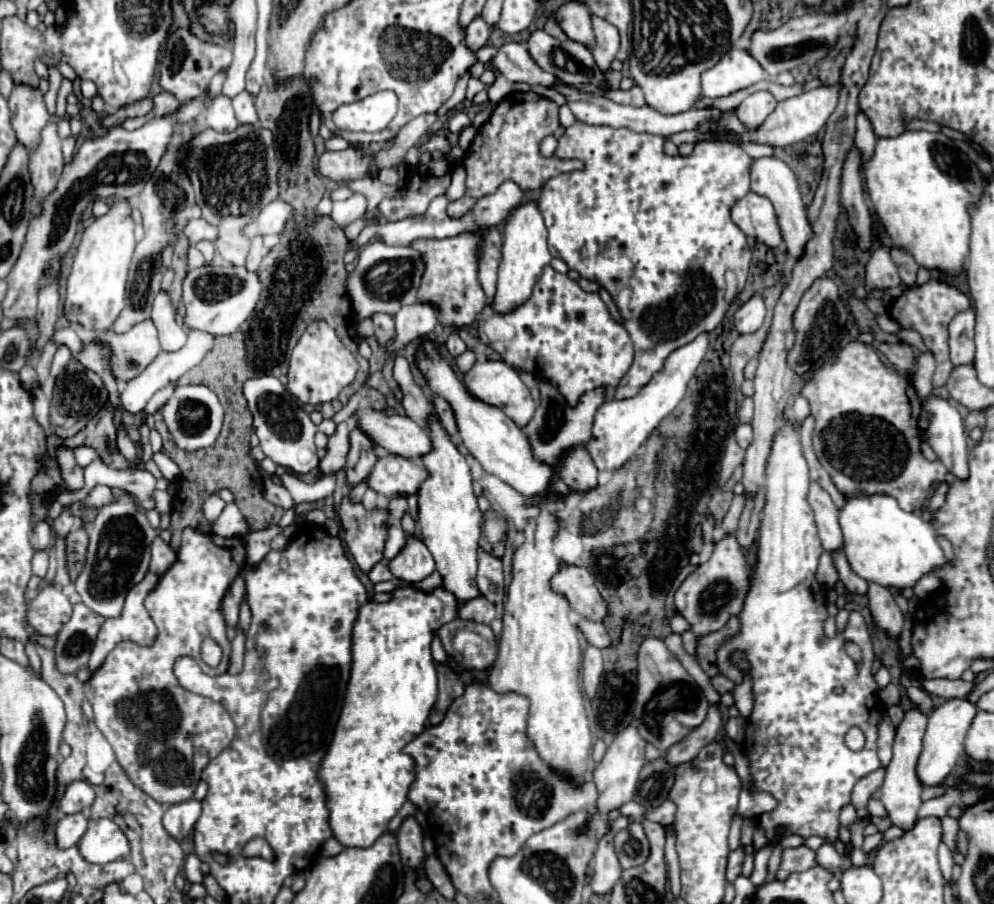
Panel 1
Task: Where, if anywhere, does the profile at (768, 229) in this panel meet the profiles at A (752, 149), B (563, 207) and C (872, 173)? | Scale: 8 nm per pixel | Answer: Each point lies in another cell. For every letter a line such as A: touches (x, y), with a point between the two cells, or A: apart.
A: apart
B: touches (732, 218)
C: apart

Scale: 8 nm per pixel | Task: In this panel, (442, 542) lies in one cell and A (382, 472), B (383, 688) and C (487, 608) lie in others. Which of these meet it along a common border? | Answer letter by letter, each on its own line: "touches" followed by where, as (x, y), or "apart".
A: touches (424, 478)
B: touches (450, 591)
C: touches (469, 598)

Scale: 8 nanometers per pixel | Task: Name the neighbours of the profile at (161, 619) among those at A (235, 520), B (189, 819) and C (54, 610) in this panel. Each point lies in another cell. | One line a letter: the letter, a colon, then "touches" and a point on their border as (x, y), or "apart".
A: touches (225, 537)
B: touches (181, 801)
C: apart

